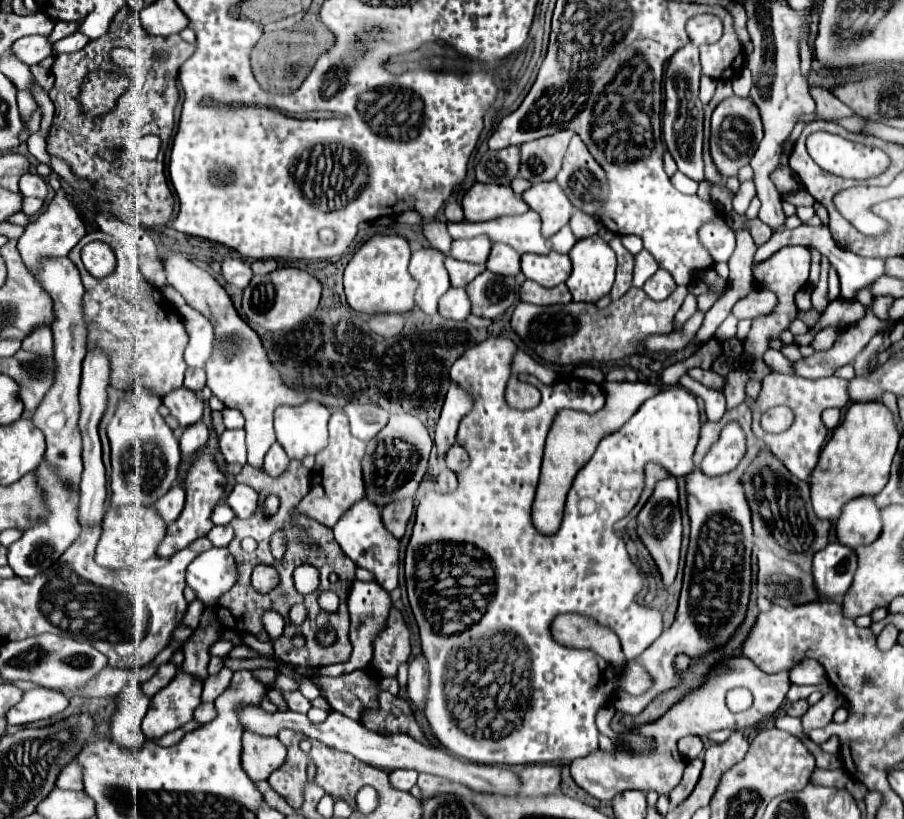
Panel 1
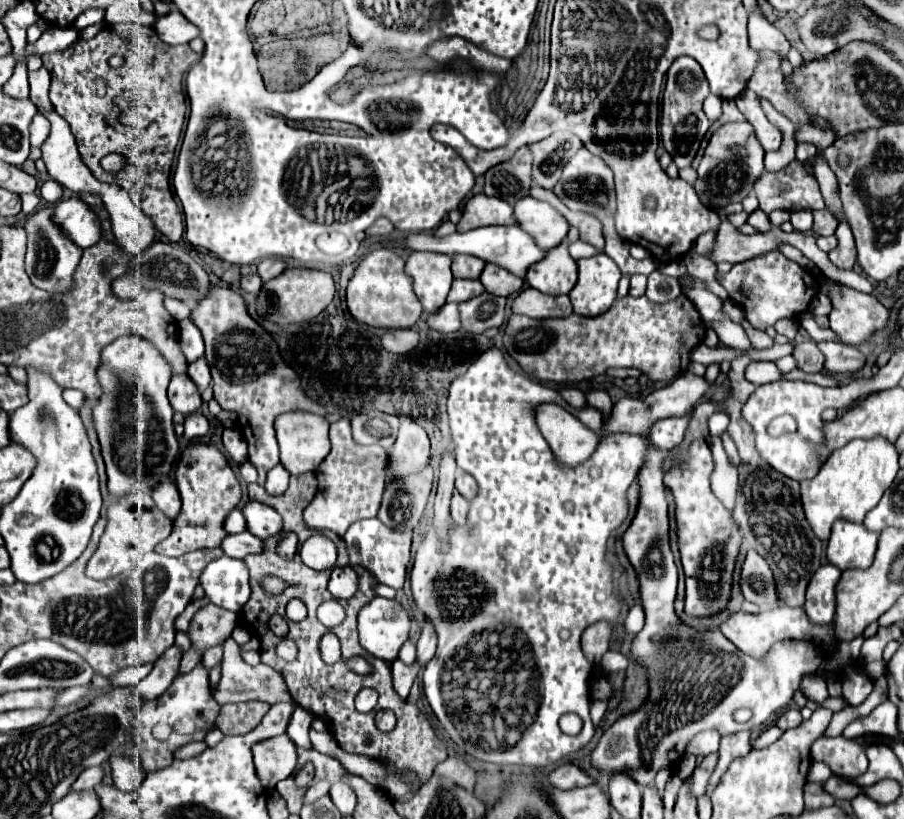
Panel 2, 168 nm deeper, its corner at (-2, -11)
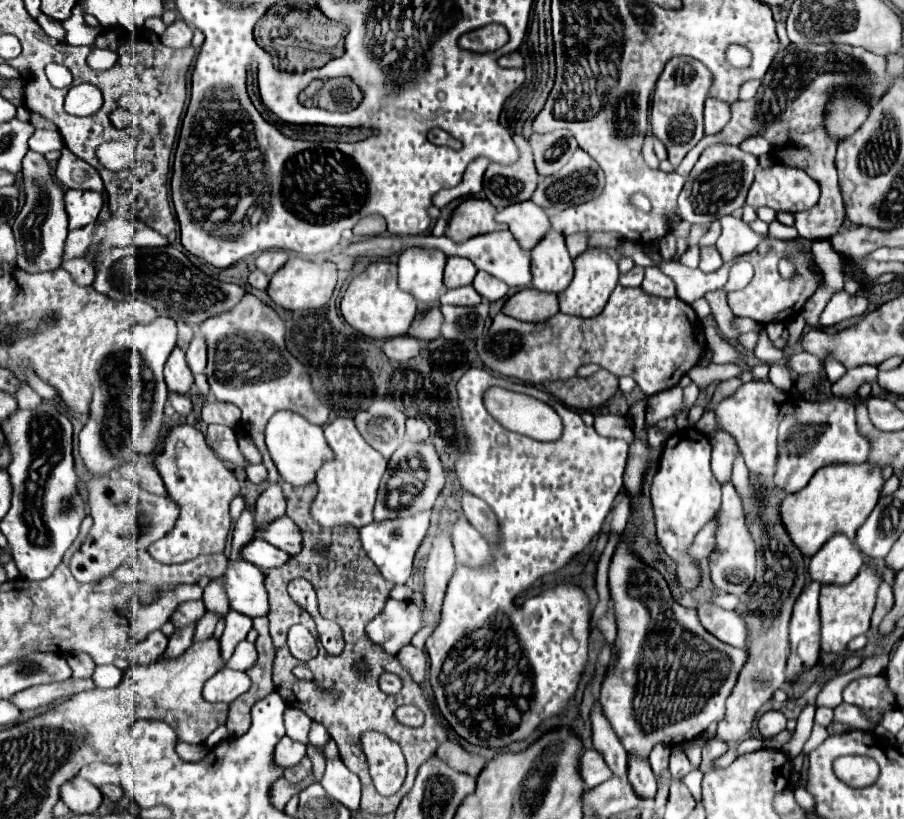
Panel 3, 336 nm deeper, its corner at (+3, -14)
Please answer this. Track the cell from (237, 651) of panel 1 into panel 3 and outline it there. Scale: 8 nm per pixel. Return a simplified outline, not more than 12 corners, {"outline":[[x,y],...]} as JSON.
{"outline":[[230,610],[220,638],[224,664],[252,628],[252,620]]}

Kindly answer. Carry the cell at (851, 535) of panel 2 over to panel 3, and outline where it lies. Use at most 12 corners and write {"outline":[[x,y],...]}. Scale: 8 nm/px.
{"outline":[[832,536],[810,560],[820,584],[848,584],[864,556],[854,540]]}

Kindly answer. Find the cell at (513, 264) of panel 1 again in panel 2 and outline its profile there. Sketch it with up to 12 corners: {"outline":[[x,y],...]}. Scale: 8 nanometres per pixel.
{"outline":[[485,265],[479,279],[485,291],[509,297],[523,287],[497,265]]}

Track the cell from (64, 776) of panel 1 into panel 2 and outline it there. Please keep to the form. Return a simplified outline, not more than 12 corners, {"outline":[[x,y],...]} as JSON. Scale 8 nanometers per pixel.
{"outline":[[89,767],[73,783],[75,791],[93,789],[101,783],[101,767]]}

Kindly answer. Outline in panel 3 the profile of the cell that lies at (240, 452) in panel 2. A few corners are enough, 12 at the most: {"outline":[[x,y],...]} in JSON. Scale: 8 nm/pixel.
{"outline":[[208,426],[208,444],[226,462],[246,466],[232,428]]}

